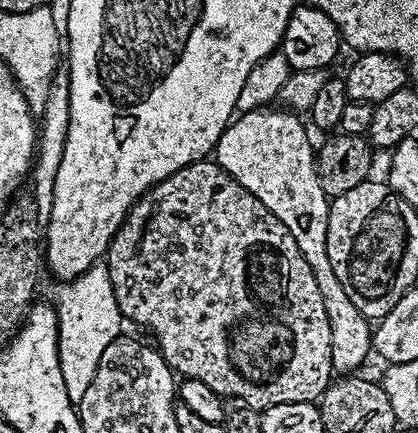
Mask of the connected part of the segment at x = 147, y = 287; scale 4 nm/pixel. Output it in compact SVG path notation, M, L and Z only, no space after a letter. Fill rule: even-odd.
M214 160L194 161L181 167L161 183L148 189L127 212L127 218L121 223L117 235L109 243L105 254L105 264L113 287L113 295L120 313L128 322L136 321L144 325L155 336L154 344L165 359L172 373L189 381L200 381L213 390L219 397L240 401L240 406L251 411L262 411L277 407L277 403L318 402L333 381L331 367L331 328L323 311L323 300L311 266L297 243L288 235L286 229L270 216L260 203L245 187L241 187Z

